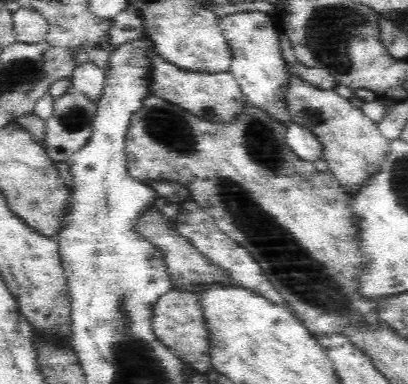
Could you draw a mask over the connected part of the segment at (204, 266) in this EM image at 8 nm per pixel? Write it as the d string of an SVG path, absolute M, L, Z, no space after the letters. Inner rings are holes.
M147 204L143 211L135 218L130 225L130 230L141 239L150 243L159 253L164 261L164 266L171 282L173 290L189 291L200 293L201 291L211 290L213 287L242 287L244 290L256 294L255 288L249 288L239 280L233 279L231 272L215 265L196 248L193 242L186 235L180 234L175 228L175 220L170 219L162 213L154 204Z

